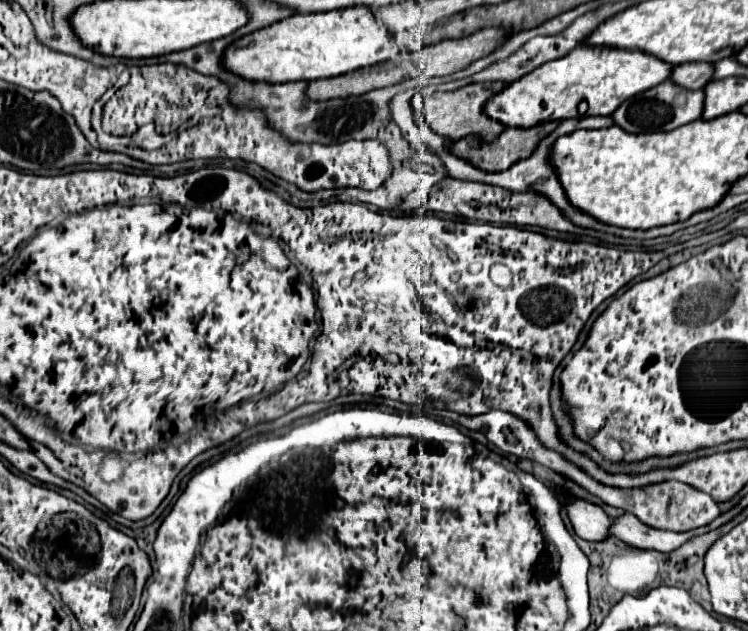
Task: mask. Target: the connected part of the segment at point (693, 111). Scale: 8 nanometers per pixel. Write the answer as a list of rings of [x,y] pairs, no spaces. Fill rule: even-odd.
[[[666,80],[650,90],[644,90],[638,96],[622,102],[622,106],[618,106],[618,110],[614,110],[612,120],[616,126],[620,126],[622,130],[626,130],[630,134],[642,134],[642,132],[652,132],[652,130],[668,132],[668,130],[674,130],[678,126],[698,120],[702,116],[702,106],[704,106],[702,90],[688,90],[688,88],[676,86],[674,82]]]

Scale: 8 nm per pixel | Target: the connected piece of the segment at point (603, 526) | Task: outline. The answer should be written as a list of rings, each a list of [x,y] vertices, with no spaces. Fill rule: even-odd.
[[[570,498],[568,514],[570,514],[570,520],[572,520],[574,532],[582,540],[590,540],[590,542],[600,540],[602,542],[610,536],[612,518],[600,506],[594,506],[594,504],[584,502],[584,500]]]

